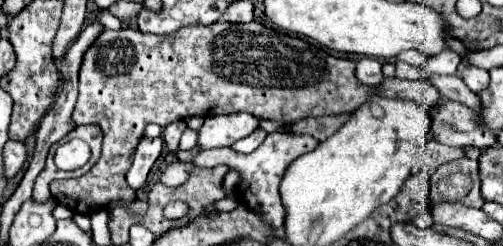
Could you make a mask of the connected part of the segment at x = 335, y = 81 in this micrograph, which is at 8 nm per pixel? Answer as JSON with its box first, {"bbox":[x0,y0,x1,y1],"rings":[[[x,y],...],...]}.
{"bbox":[52,22,440,214],"rings":[[[214,22],[210,26],[194,24],[184,26],[174,34],[156,36],[144,34],[134,28],[122,30],[106,30],[100,34],[96,44],[90,46],[88,54],[84,54],[84,66],[80,68],[80,94],[74,108],[74,124],[98,124],[102,128],[103,142],[100,160],[92,166],[92,170],[76,180],[52,182],[52,198],[78,214],[92,214],[94,210],[106,208],[114,200],[134,200],[136,192],[126,184],[126,172],[132,164],[134,150],[142,138],[144,126],[154,122],[158,126],[168,126],[176,120],[186,120],[190,116],[216,116],[216,114],[232,114],[232,112],[248,112],[256,118],[294,122],[298,118],[308,116],[326,116],[326,114],[342,114],[352,112],[360,104],[364,104],[374,92],[384,98],[400,98],[400,100],[416,100],[424,108],[432,108],[440,102],[438,90],[424,80],[400,80],[400,78],[384,78],[376,90],[372,86],[362,84],[354,74],[354,60],[336,58],[326,50],[296,38],[266,28],[258,22],[248,24],[230,24],[230,22]]]}

